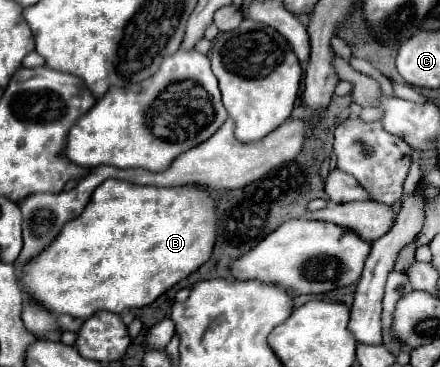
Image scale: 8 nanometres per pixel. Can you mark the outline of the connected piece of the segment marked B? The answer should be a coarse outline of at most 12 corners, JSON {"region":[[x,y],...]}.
{"region":[[108,179],[18,283],[52,315],[150,305],[204,265],[196,187]]}

